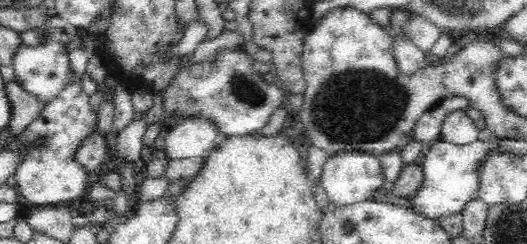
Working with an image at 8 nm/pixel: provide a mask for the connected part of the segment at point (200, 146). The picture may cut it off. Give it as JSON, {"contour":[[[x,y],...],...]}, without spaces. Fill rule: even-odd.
{"contour":[[[188,117],[164,132],[163,143],[169,160],[198,158],[217,144],[219,131],[211,119]]]}

